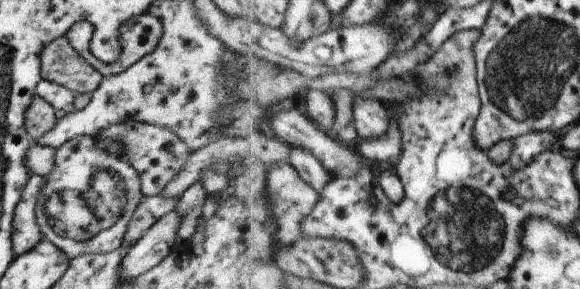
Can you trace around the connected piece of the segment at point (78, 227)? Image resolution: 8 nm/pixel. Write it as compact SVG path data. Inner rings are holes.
M77 136L55 149L52 168L41 179L34 216L42 238L51 242L69 259L115 251L121 245L132 211L143 197L139 191L138 175L126 159L99 147L92 136Z

